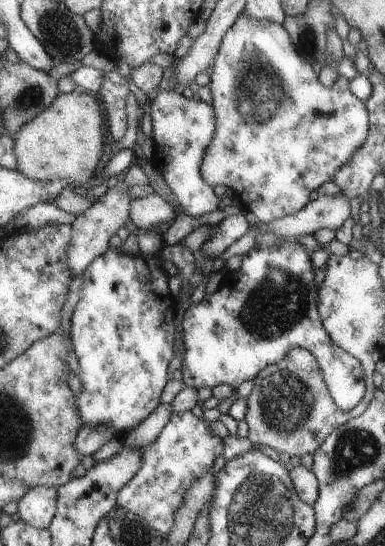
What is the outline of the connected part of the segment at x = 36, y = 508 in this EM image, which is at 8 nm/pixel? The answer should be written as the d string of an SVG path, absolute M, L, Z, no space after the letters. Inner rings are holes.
M33 487L18 500L19 518L39 529L49 528L57 513L57 487Z

